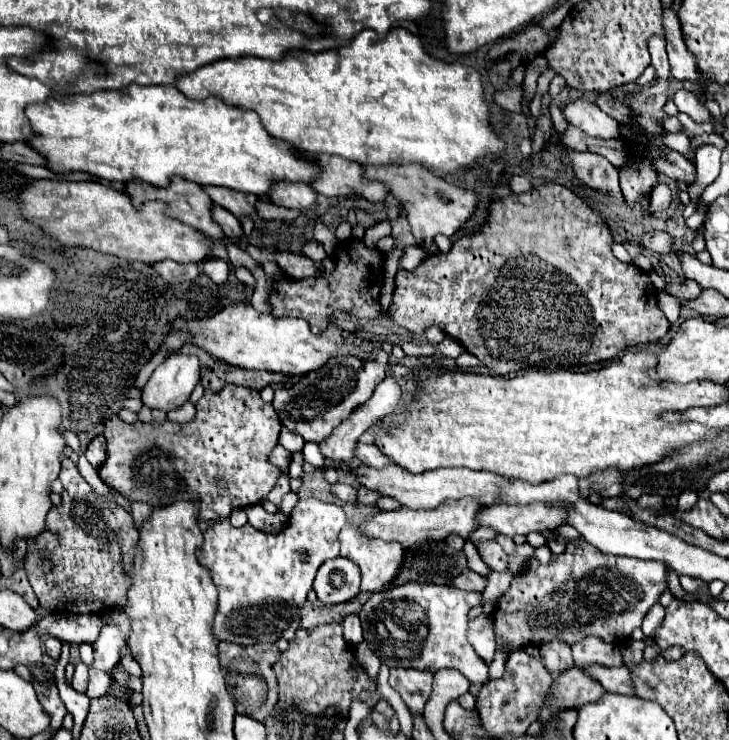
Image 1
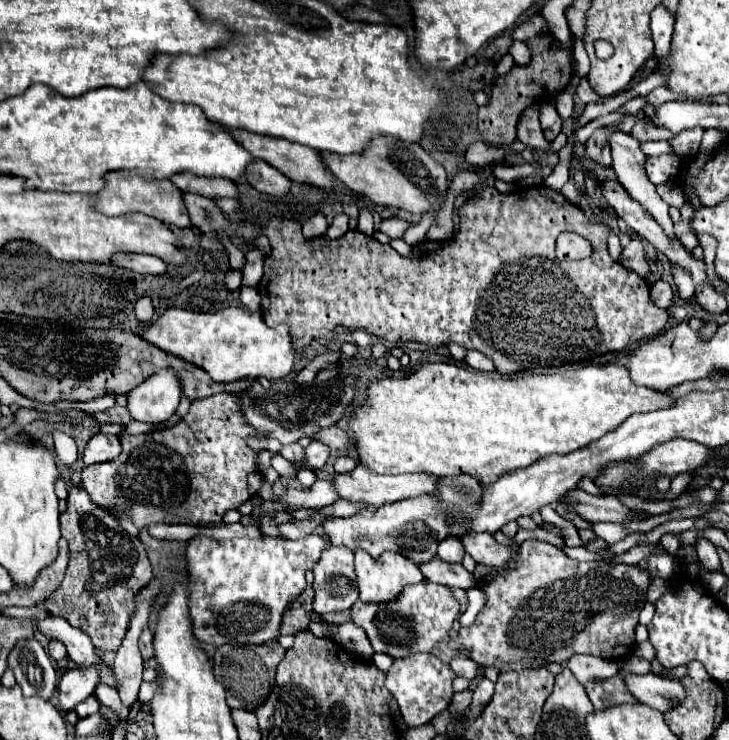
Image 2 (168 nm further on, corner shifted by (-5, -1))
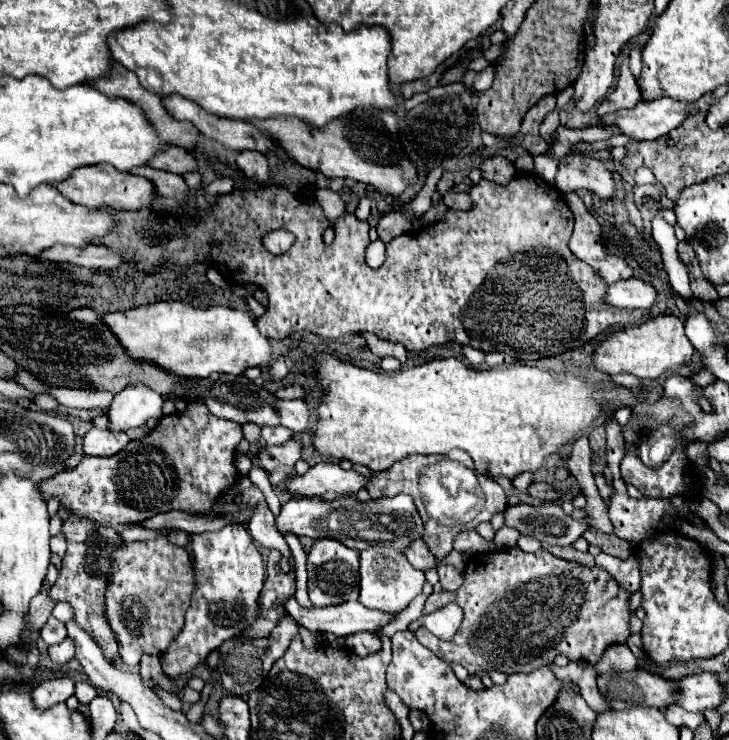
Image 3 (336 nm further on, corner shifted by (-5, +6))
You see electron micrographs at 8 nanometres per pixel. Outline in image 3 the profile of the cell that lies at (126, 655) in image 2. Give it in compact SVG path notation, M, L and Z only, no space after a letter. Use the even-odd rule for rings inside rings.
M167 537L137 541L137 543L123 543L117 547L117 551L111 555L111 569L107 579L107 591L105 591L105 619L111 627L111 631L117 637L119 643L119 655L125 665L135 667L139 665L141 655L145 653L157 653L161 651L161 641L165 639L165 647L173 641L177 631L183 627L183 617L191 605L191 595L195 587L195 571L189 553L183 547L171 545Z

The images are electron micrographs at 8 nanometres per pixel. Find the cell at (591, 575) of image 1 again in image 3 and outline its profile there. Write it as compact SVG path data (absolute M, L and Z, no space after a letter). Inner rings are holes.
M513 547L507 551L485 551L471 555L463 577L465 581L457 591L429 595L423 609L423 615L427 615L447 603L457 603L463 609L463 623L455 637L451 641L441 641L435 635L427 635L425 627L419 627L415 637L439 659L461 663L471 675L489 671L501 671L507 675L529 673L537 667L553 663L559 653L569 661L587 661L595 665L609 645L625 643L629 637L629 593L619 589L615 579L601 567L587 569L577 563L557 559L545 549L539 549L537 553L525 553L519 547Z

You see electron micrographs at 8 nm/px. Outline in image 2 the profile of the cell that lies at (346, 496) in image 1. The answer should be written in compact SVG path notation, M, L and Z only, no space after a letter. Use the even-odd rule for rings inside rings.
M317 480L307 490L289 490L285 496L281 496L281 502L265 502L265 510L269 516L273 516L277 510L285 508L323 508L333 504L335 500L341 500L341 496L335 492L335 486L331 486L327 480Z

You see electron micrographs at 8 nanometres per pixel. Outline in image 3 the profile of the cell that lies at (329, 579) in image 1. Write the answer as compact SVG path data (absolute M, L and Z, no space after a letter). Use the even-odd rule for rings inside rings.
M317 539L307 555L309 599L315 607L339 605L359 597L359 551L349 549L335 539Z

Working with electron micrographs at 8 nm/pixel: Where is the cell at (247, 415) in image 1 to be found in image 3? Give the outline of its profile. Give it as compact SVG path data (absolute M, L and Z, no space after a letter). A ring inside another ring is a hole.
M193 401L183 413L161 417L147 437L129 441L117 455L87 455L77 467L45 479L41 483L41 495L47 501L57 497L61 507L77 517L113 527L141 523L169 509L207 515L213 501L237 483L239 471L233 457L241 439L241 425L209 415L203 403Z

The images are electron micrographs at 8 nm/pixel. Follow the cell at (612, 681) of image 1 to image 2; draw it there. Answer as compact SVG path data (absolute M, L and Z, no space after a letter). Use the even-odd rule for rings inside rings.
M625 672L625 686L627 690L639 700L659 712L667 712L669 708L677 706L683 698L683 688L675 680L667 680L657 674L631 674Z

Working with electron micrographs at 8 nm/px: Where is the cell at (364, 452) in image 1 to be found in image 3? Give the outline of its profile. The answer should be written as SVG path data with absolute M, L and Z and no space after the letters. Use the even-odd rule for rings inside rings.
M301 399L279 401L279 403L273 401L273 407L275 407L283 427L291 429L293 433L301 433L301 431L309 429L311 415L309 415L309 407L305 401L301 401Z

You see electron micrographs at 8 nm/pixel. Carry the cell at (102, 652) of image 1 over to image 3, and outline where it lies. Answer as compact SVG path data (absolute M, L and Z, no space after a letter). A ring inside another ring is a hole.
M69 675L57 677L57 679L49 679L39 683L37 687L33 687L31 691L31 699L35 703L35 707L39 709L49 709L57 703L67 701L67 697L71 697L75 693L75 681Z

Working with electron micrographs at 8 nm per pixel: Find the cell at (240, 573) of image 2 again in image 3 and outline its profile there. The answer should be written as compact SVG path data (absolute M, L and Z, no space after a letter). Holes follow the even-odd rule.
M229 523L219 531L191 535L191 549L193 557L197 557L193 559L197 589L193 593L191 607L185 613L181 631L171 641L169 649L159 655L161 669L169 679L191 675L191 671L203 663L203 659L213 649L217 649L223 641L239 635L259 615L257 599L263 589L265 565L243 525Z

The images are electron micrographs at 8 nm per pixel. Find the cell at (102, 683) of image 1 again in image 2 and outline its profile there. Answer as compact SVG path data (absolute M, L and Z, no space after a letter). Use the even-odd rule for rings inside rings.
M97 686L97 688L95 688L95 698L97 698L103 706L109 706L109 708L113 708L113 710L121 710L121 720L127 718L129 710L125 710L125 708L121 706L121 698L119 698L117 690L113 690L111 686Z

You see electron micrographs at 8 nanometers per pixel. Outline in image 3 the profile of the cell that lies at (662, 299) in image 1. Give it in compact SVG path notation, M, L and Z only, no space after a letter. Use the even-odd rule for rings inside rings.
M569 153L559 159L559 171L555 175L555 187L561 193L587 189L601 199L611 199L615 185L611 173L597 159L589 159L579 153Z

